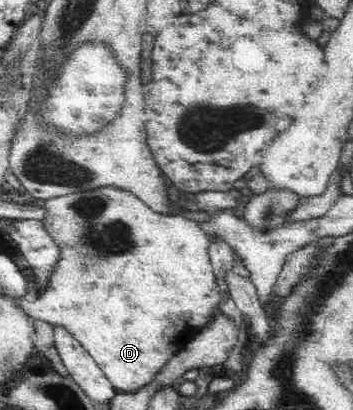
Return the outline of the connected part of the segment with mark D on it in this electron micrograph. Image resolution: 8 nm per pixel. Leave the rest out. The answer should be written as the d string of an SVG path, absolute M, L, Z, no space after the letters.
M101 189L101 191L91 191L91 193L75 193L74 196L55 197L45 201L40 206L41 209L45 210L43 217L40 217L40 224L59 253L58 258L52 263L46 275L46 283L42 287L35 305L21 309L22 314L26 315L30 321L40 319L40 321L46 321L46 323L59 323L65 326L67 331L85 348L85 351L91 356L101 374L105 376L105 380L116 393L137 392L141 387L153 381L153 376L163 369L163 366L182 349L184 344L191 341L195 332L208 325L223 301L223 291L217 285L217 278L208 256L207 233L199 222L188 219L185 215L157 215L147 209L147 206L135 197L131 197L128 193L114 191L114 189Z

